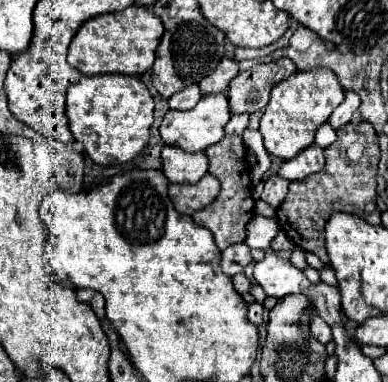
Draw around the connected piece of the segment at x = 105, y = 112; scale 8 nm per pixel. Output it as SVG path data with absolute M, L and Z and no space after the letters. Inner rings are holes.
M81 76L79 82L67 90L69 130L75 140L85 146L85 154L101 164L125 164L133 160L149 142L149 128L153 124L153 96L147 86L135 76Z

